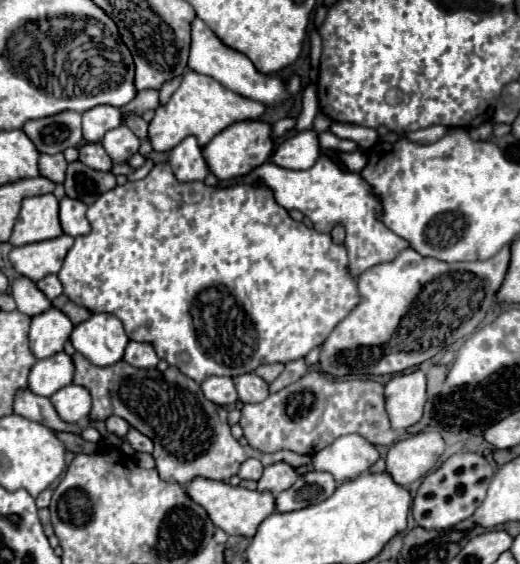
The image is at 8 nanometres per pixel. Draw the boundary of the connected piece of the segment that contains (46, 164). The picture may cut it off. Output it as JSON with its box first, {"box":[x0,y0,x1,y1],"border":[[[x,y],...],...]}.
{"box":[39,154,67,184],"border":[[[41,154],[41,158],[39,158],[39,174],[55,184],[63,184],[65,168],[67,168],[67,162],[65,162],[63,154],[55,154],[55,156]]]}

